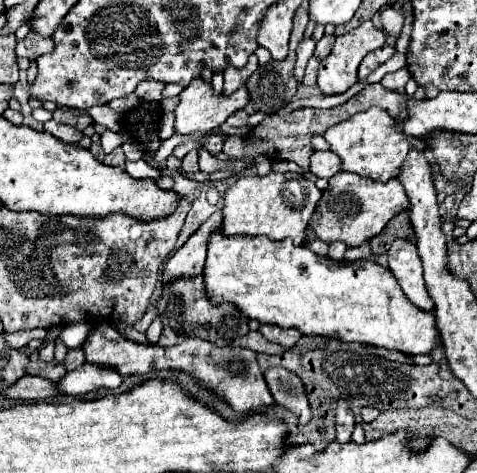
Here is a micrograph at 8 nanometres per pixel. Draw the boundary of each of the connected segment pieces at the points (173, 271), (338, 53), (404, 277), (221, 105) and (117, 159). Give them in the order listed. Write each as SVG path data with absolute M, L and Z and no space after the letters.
M215 211L189 239L187 243L165 263L163 283L173 281L175 277L197 277L203 273L205 257L207 257L207 243L211 233L221 231L223 227L223 215L221 211Z
M365 21L361 23L357 29L341 35L335 39L335 45L333 45L333 51L327 59L323 59L319 63L319 73L317 73L317 87L321 89L323 95L337 95L337 93L345 93L353 83L357 83L357 67L361 63L361 59L383 47L385 45L385 33L375 29L375 25L371 21Z
M397 239L393 241L387 255L389 255L389 269L399 281L403 293L421 311L433 311L435 303L429 297L423 281L423 269L421 269L421 259L417 255L417 247L407 239Z
M195 77L179 97L181 103L175 109L177 133L211 131L225 123L229 115L249 103L249 93L245 85L231 95L217 95L213 91L213 85L207 83L203 77Z
M93 145L91 147L91 151L93 151L93 155L101 161L101 163L105 163L105 165L109 165L109 167L123 167L125 165L125 155L123 155L123 149L121 147L117 147L113 153L109 153L109 155L105 155L101 149L99 149L99 145Z

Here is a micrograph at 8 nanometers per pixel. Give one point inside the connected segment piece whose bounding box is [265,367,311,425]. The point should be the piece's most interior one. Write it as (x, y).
(287, 390)

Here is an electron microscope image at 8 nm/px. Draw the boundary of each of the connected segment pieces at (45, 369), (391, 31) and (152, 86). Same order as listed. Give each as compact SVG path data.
M29 361L29 365L25 367L27 375L37 375L49 381L59 381L65 375L65 365L51 361L51 363L43 363L43 361Z
M387 7L381 11L381 25L387 35L397 35L403 29L403 11L395 7Z
M149 79L149 81L139 83L137 89L135 89L135 93L139 95L141 101L161 101L161 93L163 93L165 85L167 85L167 83L163 83L163 81L153 81L153 79Z

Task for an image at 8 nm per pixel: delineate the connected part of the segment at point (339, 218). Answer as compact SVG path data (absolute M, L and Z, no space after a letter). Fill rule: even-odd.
M341 171L329 179L329 189L323 193L319 201L319 221L311 221L311 229L315 231L317 239L325 243L333 241L345 241L349 247L357 247L371 237L379 235L383 227L393 219L397 213L409 209L409 199L405 195L403 185L397 179L391 179L387 183L373 181L367 177L361 177L357 173Z

